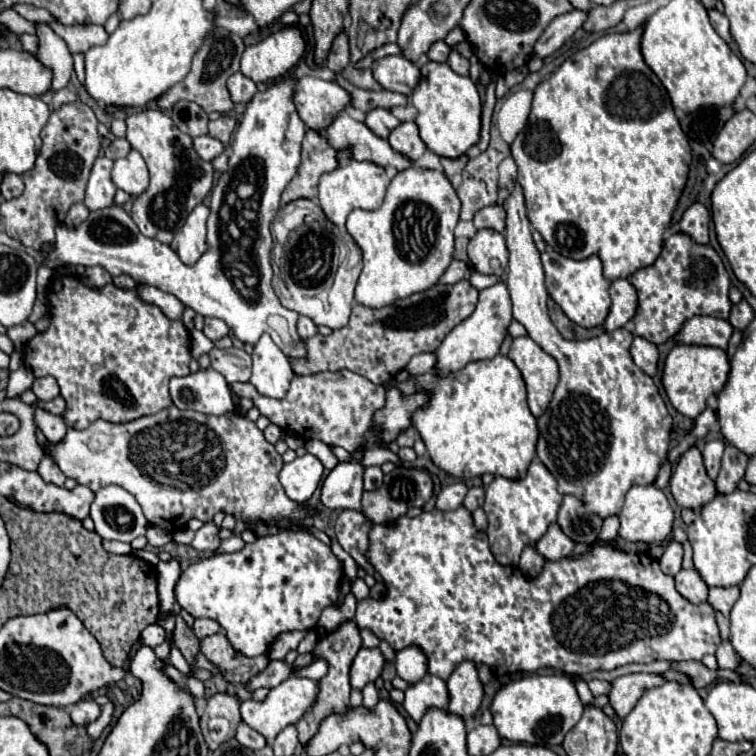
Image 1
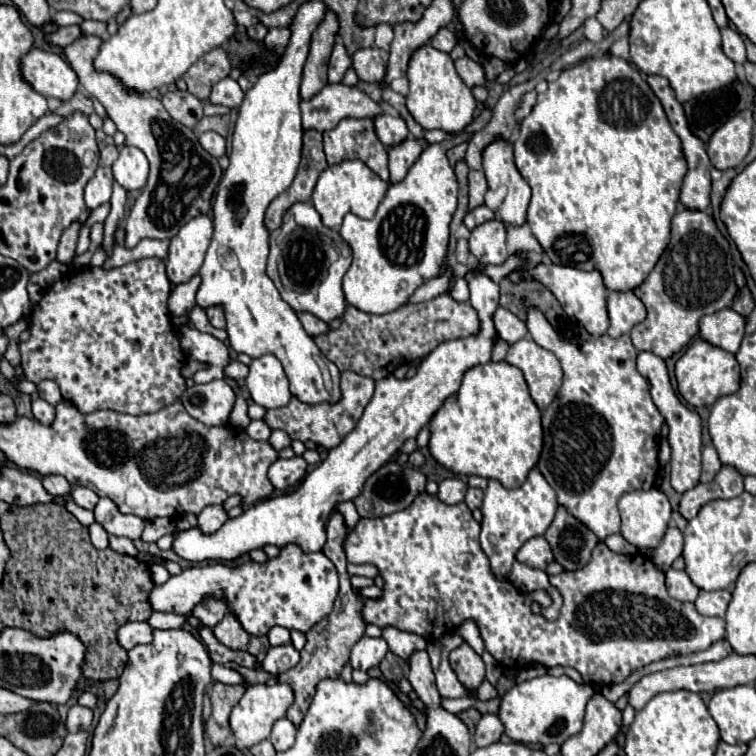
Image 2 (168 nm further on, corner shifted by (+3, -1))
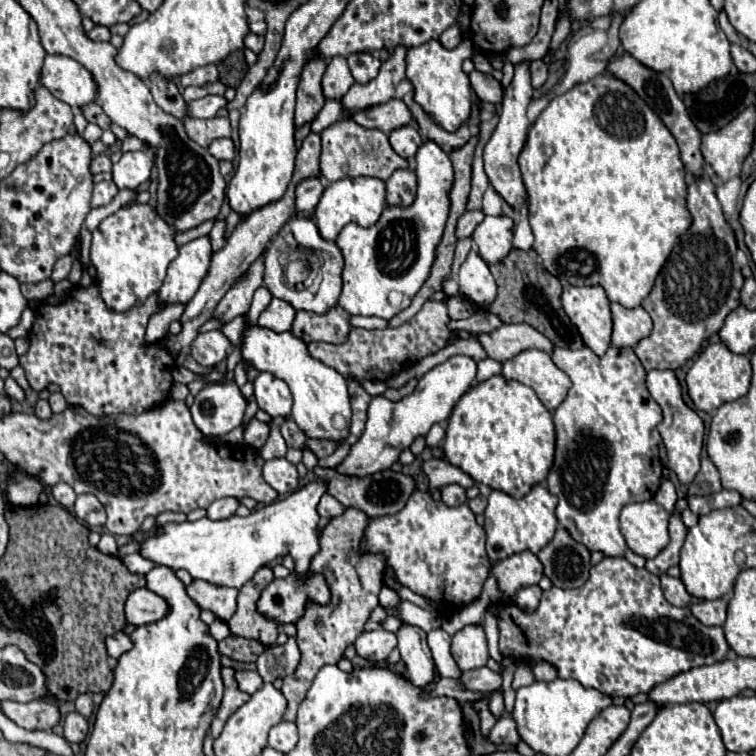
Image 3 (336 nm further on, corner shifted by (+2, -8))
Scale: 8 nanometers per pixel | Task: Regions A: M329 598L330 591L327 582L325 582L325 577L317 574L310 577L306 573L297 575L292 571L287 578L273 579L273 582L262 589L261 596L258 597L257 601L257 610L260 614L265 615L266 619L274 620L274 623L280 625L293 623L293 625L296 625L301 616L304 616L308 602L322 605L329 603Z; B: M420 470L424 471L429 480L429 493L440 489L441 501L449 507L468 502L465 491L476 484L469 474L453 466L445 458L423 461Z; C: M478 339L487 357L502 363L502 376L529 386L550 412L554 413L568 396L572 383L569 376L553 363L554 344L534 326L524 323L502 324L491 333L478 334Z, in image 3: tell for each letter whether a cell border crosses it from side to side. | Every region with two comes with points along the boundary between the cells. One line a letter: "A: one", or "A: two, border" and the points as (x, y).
A: one
B: two, border (439, 488), (448, 483), (458, 483), (466, 488)
C: two, border (551, 355), (542, 349), (530, 348), (513, 355), (502, 363)

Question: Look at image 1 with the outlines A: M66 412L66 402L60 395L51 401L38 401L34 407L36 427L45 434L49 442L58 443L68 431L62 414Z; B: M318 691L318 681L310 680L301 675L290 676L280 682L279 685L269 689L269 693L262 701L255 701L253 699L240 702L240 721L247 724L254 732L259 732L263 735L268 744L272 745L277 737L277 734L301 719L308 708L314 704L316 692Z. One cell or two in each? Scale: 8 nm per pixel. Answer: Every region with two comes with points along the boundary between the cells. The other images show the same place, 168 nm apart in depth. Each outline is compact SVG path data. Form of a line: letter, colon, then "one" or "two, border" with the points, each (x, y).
A: two, border (37, 403), (39, 406), (61, 415)
B: one

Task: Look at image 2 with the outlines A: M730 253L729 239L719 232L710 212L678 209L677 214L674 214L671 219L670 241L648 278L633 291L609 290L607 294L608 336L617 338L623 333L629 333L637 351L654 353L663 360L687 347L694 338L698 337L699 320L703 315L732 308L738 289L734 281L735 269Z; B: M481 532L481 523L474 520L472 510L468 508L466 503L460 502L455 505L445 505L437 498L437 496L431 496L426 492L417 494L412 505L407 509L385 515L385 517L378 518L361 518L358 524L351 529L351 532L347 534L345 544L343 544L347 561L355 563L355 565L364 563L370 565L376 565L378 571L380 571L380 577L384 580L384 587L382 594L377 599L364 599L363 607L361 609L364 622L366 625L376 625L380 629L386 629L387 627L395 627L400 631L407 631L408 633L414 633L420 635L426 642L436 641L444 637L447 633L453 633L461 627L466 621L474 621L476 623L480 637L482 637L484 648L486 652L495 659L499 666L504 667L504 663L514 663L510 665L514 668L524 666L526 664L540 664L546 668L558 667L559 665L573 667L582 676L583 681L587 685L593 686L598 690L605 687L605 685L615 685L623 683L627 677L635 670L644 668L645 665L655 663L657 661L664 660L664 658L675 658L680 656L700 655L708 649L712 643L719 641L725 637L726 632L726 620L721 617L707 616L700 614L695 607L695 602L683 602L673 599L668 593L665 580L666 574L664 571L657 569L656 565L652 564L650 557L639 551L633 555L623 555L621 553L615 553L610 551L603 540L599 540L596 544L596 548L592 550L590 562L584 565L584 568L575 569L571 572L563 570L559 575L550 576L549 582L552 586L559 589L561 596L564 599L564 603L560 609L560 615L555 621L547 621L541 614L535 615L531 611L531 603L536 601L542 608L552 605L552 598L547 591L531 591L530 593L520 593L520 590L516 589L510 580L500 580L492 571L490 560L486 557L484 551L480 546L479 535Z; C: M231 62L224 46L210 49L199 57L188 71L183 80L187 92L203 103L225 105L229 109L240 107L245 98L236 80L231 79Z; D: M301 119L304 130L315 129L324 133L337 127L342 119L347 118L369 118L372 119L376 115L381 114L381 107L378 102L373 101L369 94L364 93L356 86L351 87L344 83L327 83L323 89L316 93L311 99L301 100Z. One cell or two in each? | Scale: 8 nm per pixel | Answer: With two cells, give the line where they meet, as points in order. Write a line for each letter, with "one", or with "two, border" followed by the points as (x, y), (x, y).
A: two, border (633, 291), (633, 294), (644, 305), (646, 315), (629, 332)
B: one
C: two, border (228, 77), (226, 76), (211, 87), (209, 100)
D: one

